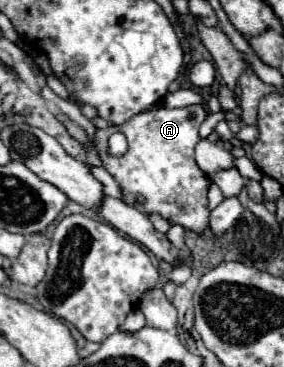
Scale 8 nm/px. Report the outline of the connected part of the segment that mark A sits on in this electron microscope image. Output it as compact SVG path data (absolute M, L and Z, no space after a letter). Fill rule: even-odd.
M189 105L181 109L159 107L131 117L123 125L97 131L95 147L103 159L103 167L119 181L125 193L125 203L143 213L159 213L171 223L181 223L187 229L201 233L209 225L207 189L211 179L195 163L195 145L199 143L199 125L205 121L207 111L201 105ZM123 133L129 149L121 157L109 155L109 137ZM143 195L145 203L135 203L135 197Z

